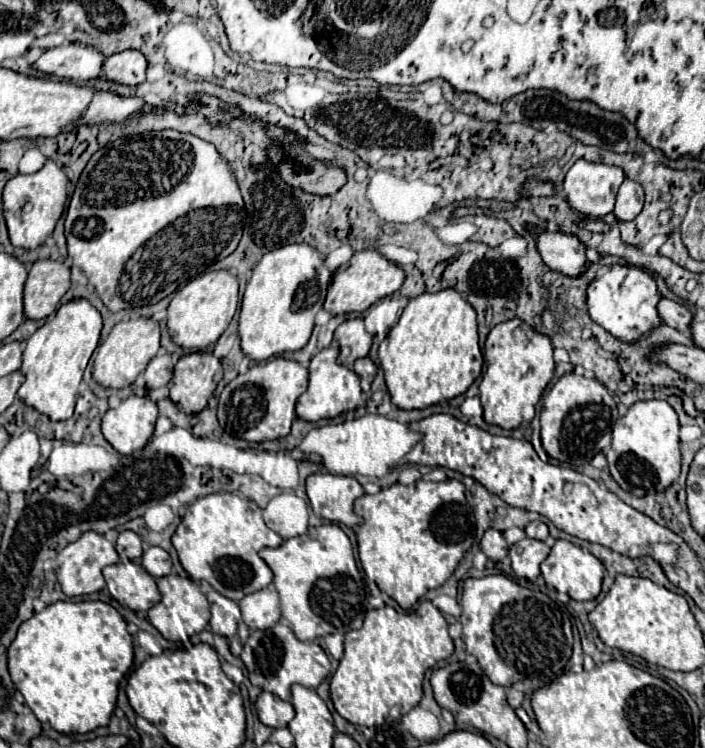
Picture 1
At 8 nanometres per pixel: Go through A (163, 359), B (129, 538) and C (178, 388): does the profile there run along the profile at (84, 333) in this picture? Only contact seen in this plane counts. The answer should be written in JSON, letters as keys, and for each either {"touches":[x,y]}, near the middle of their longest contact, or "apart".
{"A":"apart","B":"apart","C":"apart"}

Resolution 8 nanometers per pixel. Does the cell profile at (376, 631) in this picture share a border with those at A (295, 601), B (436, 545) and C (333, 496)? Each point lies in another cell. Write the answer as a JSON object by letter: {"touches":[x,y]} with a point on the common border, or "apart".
{"A":{"touches":[361,624]},"B":{"touches":[401,608]},"C":"apart"}

